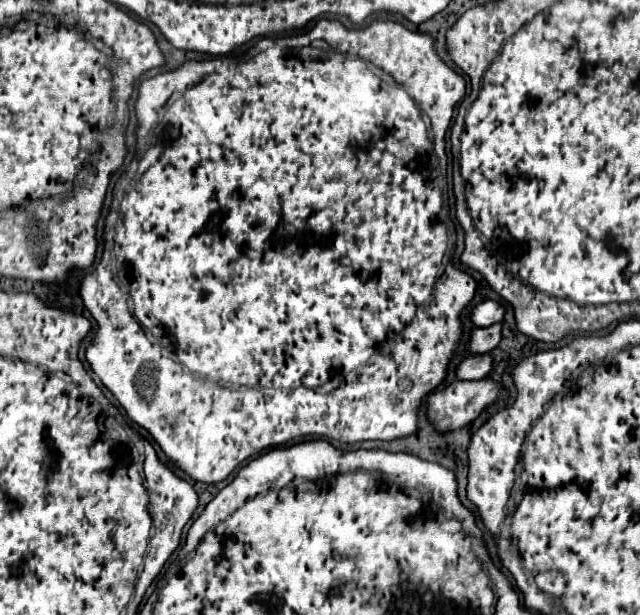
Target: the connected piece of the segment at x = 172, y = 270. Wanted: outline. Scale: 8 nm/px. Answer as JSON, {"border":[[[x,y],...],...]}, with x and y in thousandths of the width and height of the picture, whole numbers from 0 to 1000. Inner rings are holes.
{"border":[[[498,33],[486,52],[495,52],[495,62],[511,65],[517,81],[525,85],[525,91],[514,94],[514,107],[505,98],[502,78],[423,75],[392,94],[355,94],[352,107],[345,104],[345,111],[339,111],[339,98],[292,98],[283,111],[248,120],[242,127],[230,127],[217,137],[217,159],[211,169],[216,192],[213,226],[220,233],[219,215],[225,210],[233,210],[236,221],[230,221],[230,244],[223,247],[214,280],[205,299],[195,306],[186,335],[189,354],[180,367],[180,436],[183,452],[189,452],[189,459],[195,459],[198,465],[211,459],[208,465],[227,468],[227,478],[211,491],[211,507],[203,507],[206,504],[200,498],[200,488],[205,475],[200,480],[183,468],[173,433],[166,428],[167,421],[159,421],[142,444],[131,447],[123,465],[130,494],[139,501],[155,530],[155,540],[133,569],[133,582],[142,592],[145,605],[177,637],[177,644],[195,663],[198,676],[239,709],[239,715],[252,725],[261,745],[292,774],[311,784],[345,784],[380,748],[402,741],[417,728],[442,725],[470,709],[495,709],[508,715],[527,715],[533,722],[552,722],[564,715],[611,719],[652,706],[655,663],[661,657],[661,647],[667,647],[695,618],[698,592],[711,579],[723,546],[720,507],[733,498],[745,475],[745,459],[739,455],[739,449],[733,449],[720,436],[711,436],[708,426],[698,426],[698,433],[692,436],[692,452],[686,452],[689,426],[698,410],[698,371],[695,364],[686,364],[692,319],[686,309],[670,302],[661,283],[664,270],[670,273],[670,268],[698,268],[695,215],[705,202],[711,169],[720,166],[720,159],[727,156],[723,124],[717,124],[686,94],[686,88],[680,85],[680,65],[670,55],[642,52],[617,33],[583,33],[577,42],[558,49],[545,49],[527,33]],[[280,151],[283,156],[277,156],[273,166],[258,179],[269,154]],[[642,156],[655,166],[658,179],[652,176],[652,166]],[[253,179],[258,179],[258,185],[255,198],[248,198],[247,185]],[[667,185],[673,189],[680,223],[672,211],[672,192]],[[267,202],[277,211],[267,215],[270,221],[264,234],[258,234],[255,205]],[[673,478],[673,494],[655,499]],[[214,520],[236,540],[252,543],[248,553],[258,556],[264,572],[270,572],[280,589],[255,582],[252,566],[233,556]]]}

